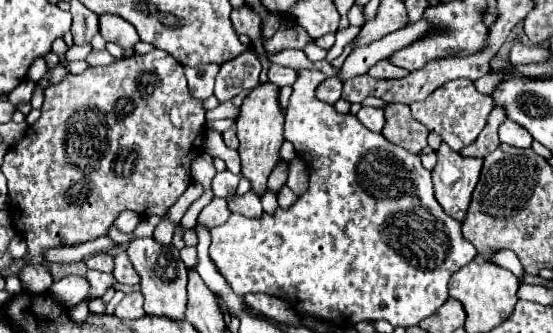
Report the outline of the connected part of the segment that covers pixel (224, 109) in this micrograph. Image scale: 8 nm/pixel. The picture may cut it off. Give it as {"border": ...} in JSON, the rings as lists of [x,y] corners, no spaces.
{"border":[[[225,101],[225,103],[221,103],[216,108],[207,111],[206,119],[227,119],[227,117],[237,117],[237,115],[239,115],[239,109],[233,107],[231,101]]]}

